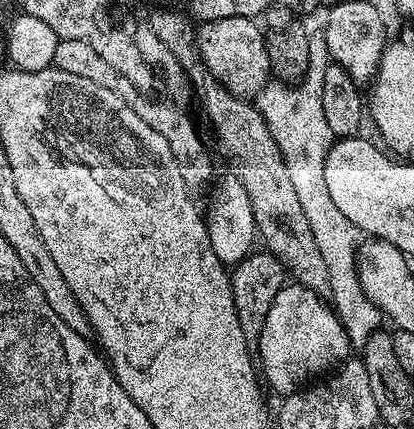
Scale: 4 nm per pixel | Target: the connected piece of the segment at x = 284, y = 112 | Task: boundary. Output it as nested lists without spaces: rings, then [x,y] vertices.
[[[325,34],[310,35],[308,57],[308,69],[297,86],[293,89],[282,89],[286,91],[278,91],[274,95],[273,86],[267,85],[256,97],[256,106],[280,149],[282,160],[288,169],[288,177],[296,188],[296,197],[300,197],[304,217],[308,217],[308,225],[312,225],[312,237],[316,237],[320,257],[324,257],[324,265],[328,265],[328,297],[334,313],[338,316],[351,348],[362,349],[366,346],[368,337],[372,337],[372,333],[376,333],[383,326],[384,316],[360,285],[356,266],[356,242],[354,243],[356,228],[352,221],[348,221],[348,217],[344,217],[344,213],[340,213],[340,209],[336,209],[332,196],[328,193],[328,181],[324,181],[326,158],[336,142],[332,129],[328,129],[328,121],[324,121],[322,104],[324,69],[332,65]]]

